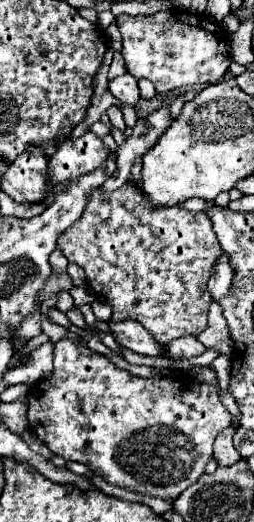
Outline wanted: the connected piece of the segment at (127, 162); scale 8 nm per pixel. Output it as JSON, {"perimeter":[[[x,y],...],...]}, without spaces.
{"perimeter":[[[169,105],[157,109],[155,113],[137,119],[133,133],[125,139],[125,143],[117,149],[117,167],[113,171],[113,175],[103,183],[103,191],[111,193],[115,189],[119,189],[125,181],[129,181],[129,173],[133,167],[133,161],[137,157],[143,157],[151,145],[155,145],[157,137],[161,137],[161,133],[165,129],[169,129],[173,117],[169,111]]]}

